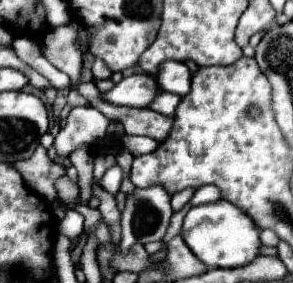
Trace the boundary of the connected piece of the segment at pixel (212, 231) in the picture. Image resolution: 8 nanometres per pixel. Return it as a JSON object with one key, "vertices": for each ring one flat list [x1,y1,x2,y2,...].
{"vertices":[[224,199,192,207,184,217,182,237,192,253,208,267,242,267,260,253,258,227,240,207]]}

